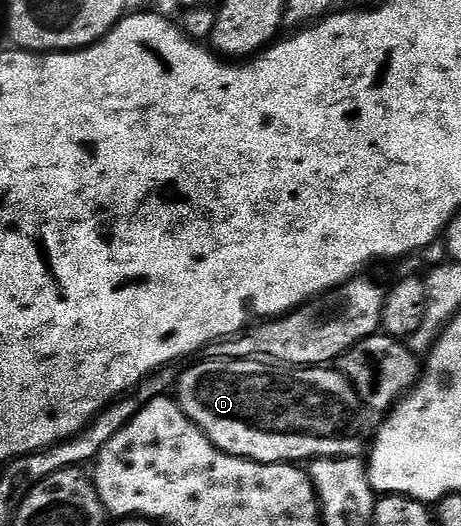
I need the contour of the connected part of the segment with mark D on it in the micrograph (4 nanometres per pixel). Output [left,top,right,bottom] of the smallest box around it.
[174,359,374,465]

